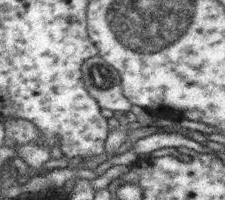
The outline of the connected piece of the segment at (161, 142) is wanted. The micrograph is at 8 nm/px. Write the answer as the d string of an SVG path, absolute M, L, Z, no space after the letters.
M154 133L143 139L138 139L128 150L134 152L137 156L140 154L151 153L164 148L187 148L196 153L204 153L207 149L190 137L184 137L180 133Z

